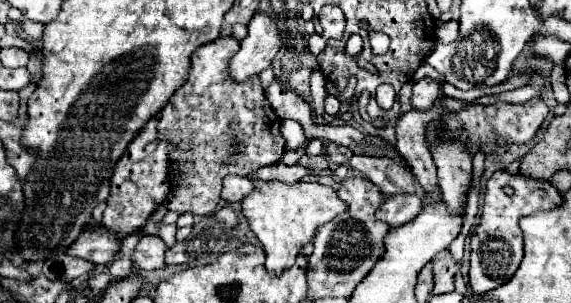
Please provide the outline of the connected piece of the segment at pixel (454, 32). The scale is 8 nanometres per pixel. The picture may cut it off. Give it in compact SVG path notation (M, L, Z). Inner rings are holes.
M457 21L441 23L441 25L437 25L437 31L435 33L437 33L437 41L439 43L451 43L459 35L459 23Z

